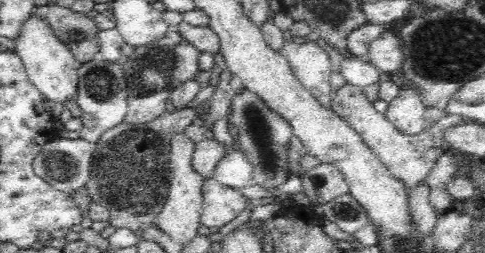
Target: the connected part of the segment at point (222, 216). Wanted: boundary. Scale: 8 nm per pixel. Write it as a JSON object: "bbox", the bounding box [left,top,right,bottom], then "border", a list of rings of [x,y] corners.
{"bbox":[200,178,247,228],"border":[[[215,178],[203,181],[203,209],[200,222],[210,227],[221,228],[232,219],[240,218],[247,198],[239,190],[225,187]]]}

